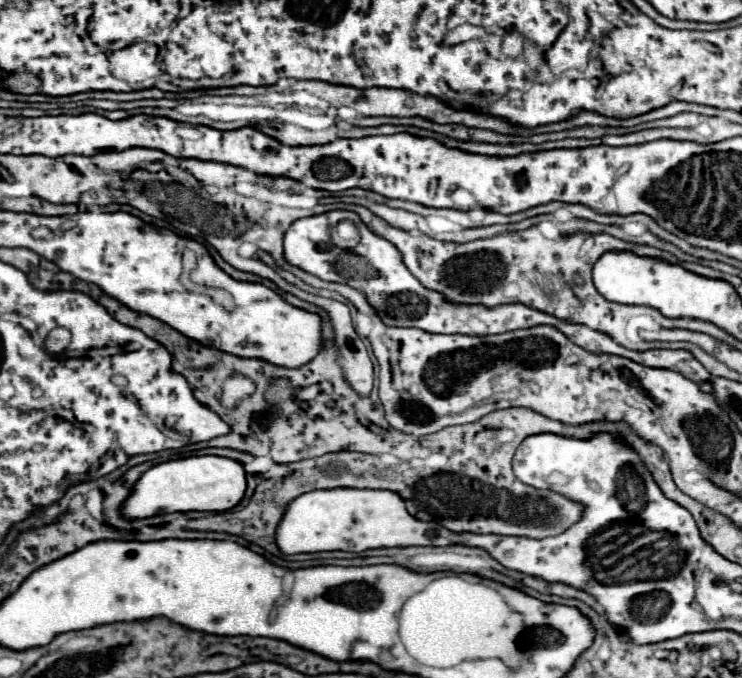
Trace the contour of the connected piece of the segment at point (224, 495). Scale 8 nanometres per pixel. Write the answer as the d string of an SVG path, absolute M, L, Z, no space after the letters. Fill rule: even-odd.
M190 456L168 460L152 466L140 476L130 498L122 506L122 516L128 520L148 518L168 512L228 512L240 504L246 494L246 470L240 462L220 456Z

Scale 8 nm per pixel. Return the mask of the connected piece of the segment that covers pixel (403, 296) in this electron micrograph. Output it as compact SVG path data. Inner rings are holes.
M332 210L326 214L296 220L284 234L284 258L292 266L298 266L326 282L342 282L352 288L362 288L366 292L368 302L378 310L380 318L388 326L412 326L412 328L420 328L426 332L440 332L440 334L486 336L486 334L500 334L500 332L508 332L516 328L548 324L564 332L574 344L582 346L588 352L618 354L634 362L640 362L644 366L668 368L668 370L680 372L682 376L686 376L688 380L694 380L696 384L706 382L710 378L706 368L688 350L634 352L620 344L614 344L614 340L610 340L610 336L606 336L604 332L594 332L592 328L586 328L584 324L570 324L568 320L558 320L556 316L538 312L536 308L526 308L526 304L498 304L498 308L482 308L482 304L450 304L446 296L442 296L442 292L434 292L422 286L406 268L398 248L394 248L394 244L390 244L386 238L380 238L374 232L370 232L368 226L362 224L360 216L350 210ZM340 220L352 220L360 230L360 242L352 250L338 248L330 240L330 228L338 224Z

